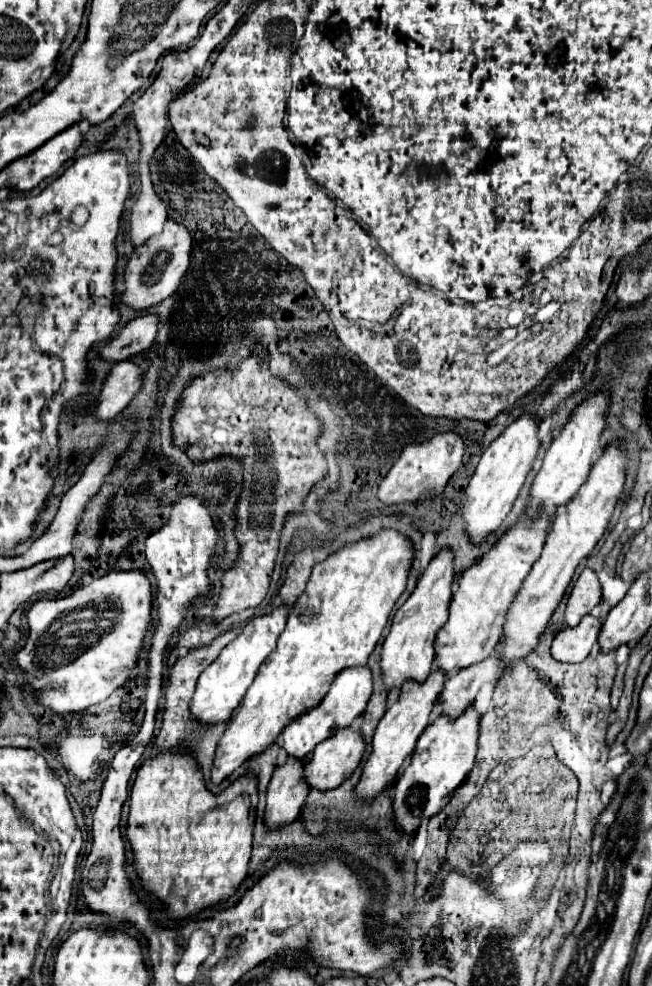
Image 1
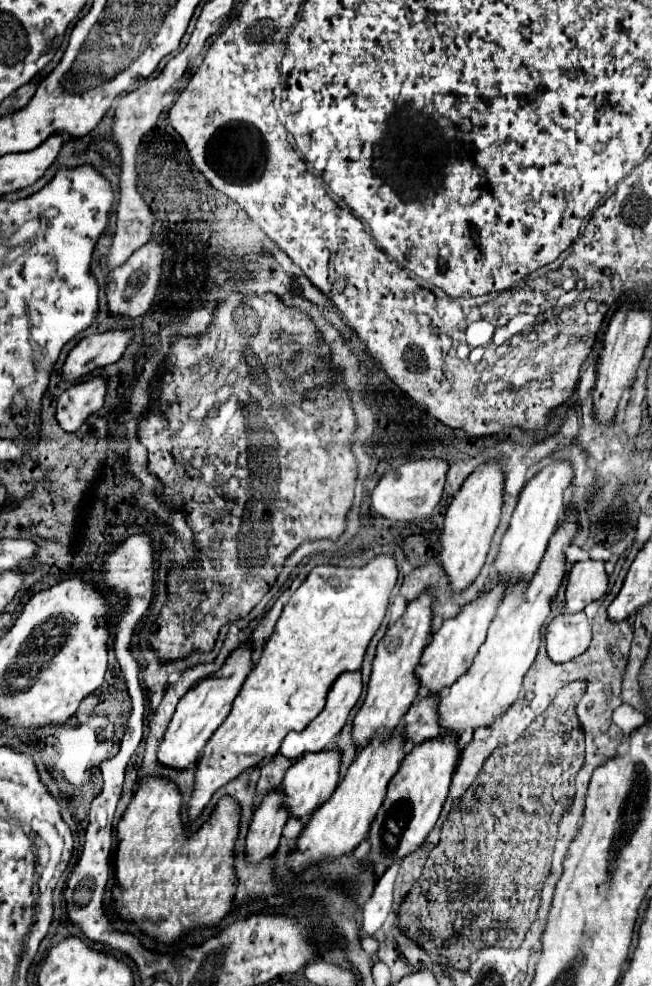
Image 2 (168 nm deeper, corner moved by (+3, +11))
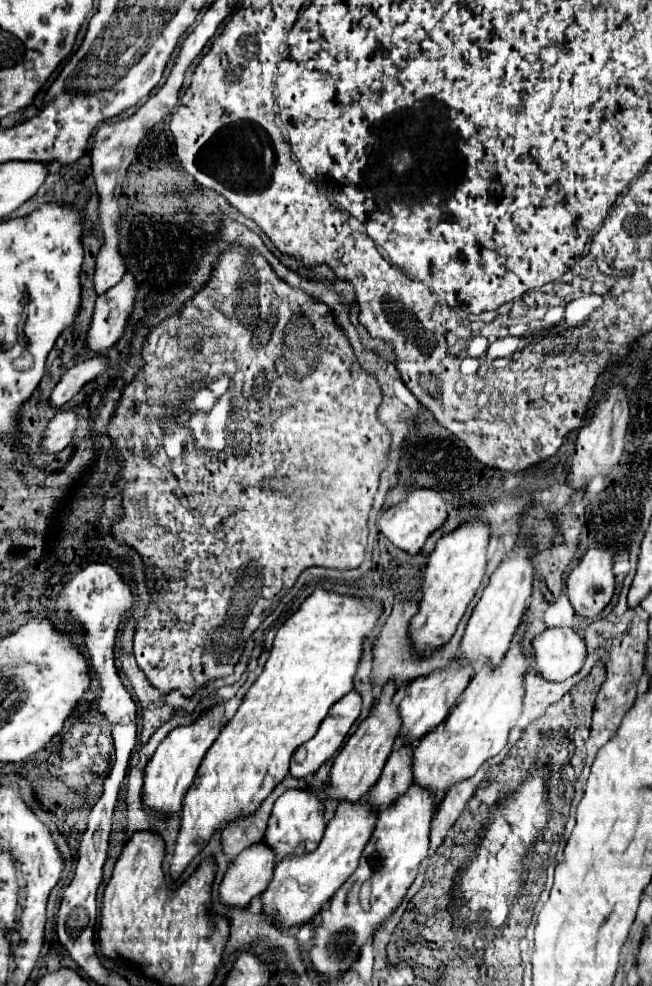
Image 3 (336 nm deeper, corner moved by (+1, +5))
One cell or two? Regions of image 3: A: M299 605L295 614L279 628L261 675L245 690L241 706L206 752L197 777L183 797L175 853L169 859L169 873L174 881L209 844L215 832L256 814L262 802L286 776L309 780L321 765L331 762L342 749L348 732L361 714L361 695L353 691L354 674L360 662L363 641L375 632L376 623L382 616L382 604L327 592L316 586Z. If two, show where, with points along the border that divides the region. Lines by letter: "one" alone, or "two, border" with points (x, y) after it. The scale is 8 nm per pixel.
A: two, border (352, 691), (349, 691), (326, 713), (316, 732), (291, 755), (289, 761), (290, 774)

